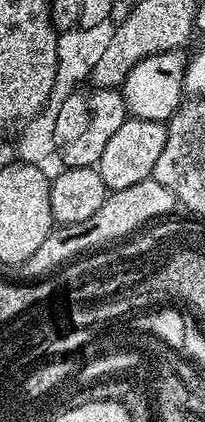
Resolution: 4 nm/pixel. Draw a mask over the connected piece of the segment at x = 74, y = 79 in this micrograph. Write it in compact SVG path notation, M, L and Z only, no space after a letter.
M113 22L97 24L96 27L81 29L75 27L74 30L59 34L57 42L57 76L55 77L53 89L49 94L40 114L24 123L18 131L19 140L17 142L18 158L24 165L42 167L51 157L54 157L56 141L53 140L54 125L57 124L57 115L61 110L65 100L74 94L77 87L86 81L93 70L94 65L101 60L102 55L109 48L109 43L113 40L113 32L116 25Z

